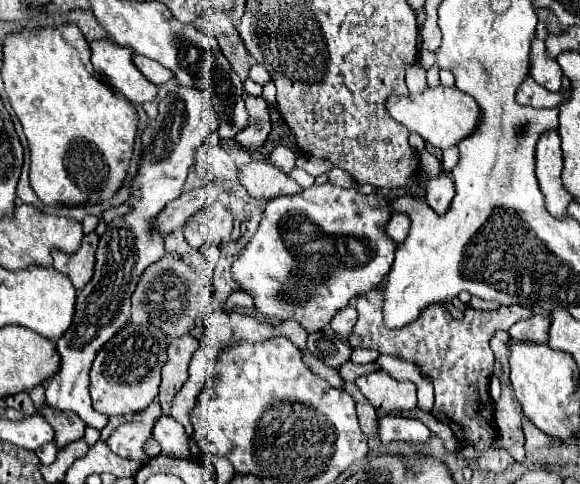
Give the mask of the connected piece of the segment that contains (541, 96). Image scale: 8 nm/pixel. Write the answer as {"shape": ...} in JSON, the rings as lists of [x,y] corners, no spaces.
{"shape":[[[526,78],[516,92],[516,100],[518,104],[526,104],[532,108],[554,108],[556,104],[560,104],[562,92],[548,92],[532,78]]]}

